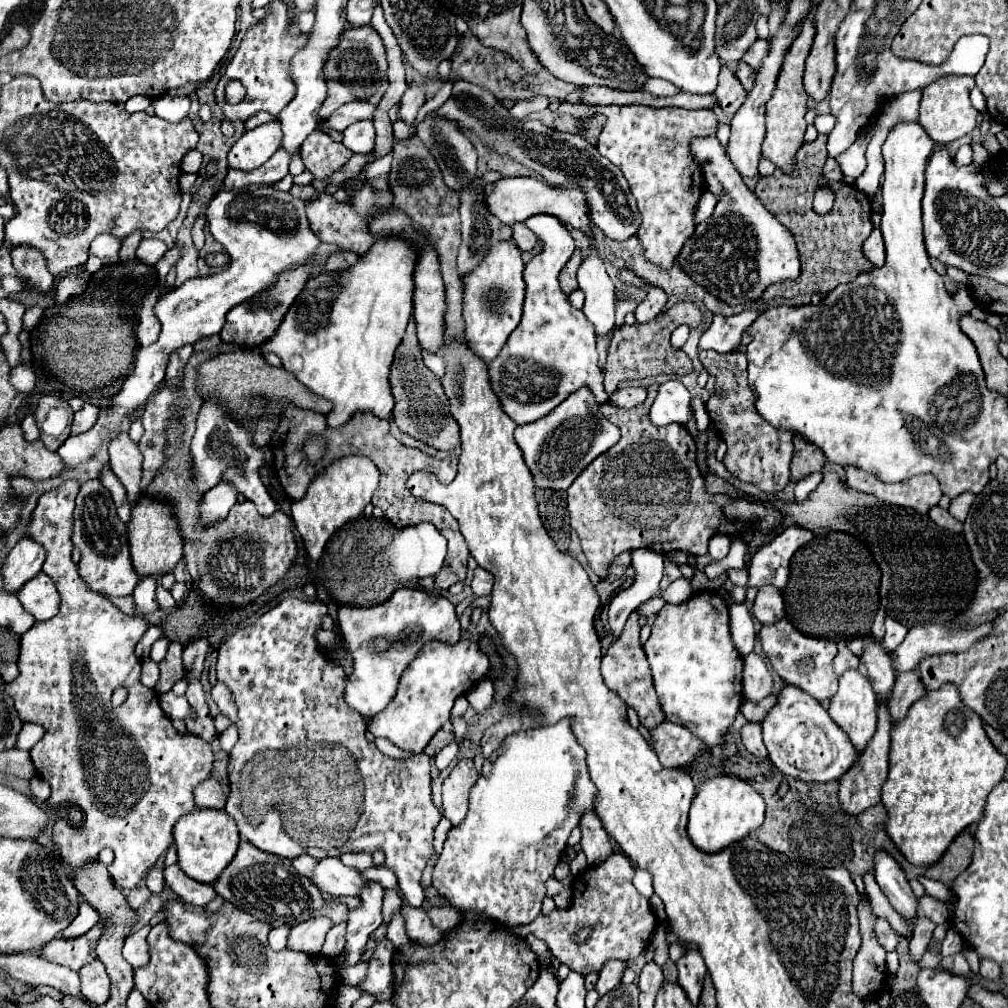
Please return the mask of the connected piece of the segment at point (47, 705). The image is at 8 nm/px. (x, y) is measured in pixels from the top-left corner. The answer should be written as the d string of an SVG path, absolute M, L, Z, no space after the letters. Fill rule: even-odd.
M65 482L63 486L47 492L47 494L41 494L39 500L37 500L37 506L31 514L31 522L25 530L25 536L33 538L35 542L39 542L43 548L45 548L45 562L43 562L43 572L47 576L53 578L55 586L57 586L57 592L59 592L61 604L59 614L47 622L35 622L33 628L21 638L21 652L19 652L19 660L17 660L17 666L19 666L19 676L5 686L7 694L13 698L13 704L15 704L15 710L19 712L19 718L21 720L27 720L27 722L37 722L45 728L45 736L31 748L31 758L33 758L33 764L37 768L37 774L47 780L51 784L51 796L49 796L49 806L59 810L67 804L73 804L77 808L81 808L83 812L83 822L79 826L71 826L67 820L57 820L55 826L53 826L53 840L57 844L57 850L61 852L61 856L67 860L67 864L71 868L81 868L83 864L89 864L89 862L95 862L97 860L97 854L103 850L103 848L111 848L115 852L115 860L109 868L109 874L111 878L115 880L115 884L119 888L135 888L137 882L155 866L155 862L159 860L159 856L163 856L167 852L167 848L173 844L173 826L175 822L193 812L195 810L195 804L193 804L193 788L197 784L201 784L203 780L207 780L211 776L211 768L213 768L213 752L211 752L211 746L207 742L203 742L199 736L195 736L193 732L185 730L185 732L177 732L171 724L171 720L165 716L165 712L161 710L159 702L155 702L155 692L151 688L145 688L141 682L139 682L139 676L141 676L141 660L135 656L135 644L143 638L143 634L147 632L149 624L145 622L145 618L141 616L127 616L123 614L121 610L117 610L105 596L99 596L95 592L91 592L87 588L87 584L83 584L83 578L79 576L77 572L77 564L71 560L71 550L73 550L73 544L71 544L71 520L73 520L73 508L75 508L75 492L79 492L79 486L77 482ZM117 688L127 688L129 694L127 694L127 700L121 704L121 706L113 706L111 704L111 694L117 690Z

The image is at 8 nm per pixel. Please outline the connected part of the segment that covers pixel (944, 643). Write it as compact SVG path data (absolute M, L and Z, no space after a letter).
M991 622L981 624L979 628L955 628L955 630L951 630L949 626L939 626L939 624L911 628L909 634L907 634L907 638L891 652L893 668L897 672L907 672L907 670L913 670L915 666L919 666L919 662L923 658L927 658L927 656L943 654L943 652L963 652L963 648L969 648L971 644L975 644L977 640L981 640L983 636L987 636L991 630L993 630Z

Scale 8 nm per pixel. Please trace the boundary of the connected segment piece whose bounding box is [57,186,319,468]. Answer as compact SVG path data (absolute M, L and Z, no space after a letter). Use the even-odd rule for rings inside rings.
M257 186L249 192L217 192L207 208L207 224L209 232L231 254L229 268L223 274L187 280L183 286L157 300L153 310L163 326L159 340L137 352L133 364L135 370L125 378L121 392L111 398L115 408L101 416L89 432L75 438L69 436L61 444L57 452L65 460L67 468L89 460L107 438L107 434L117 432L121 428L121 420L137 406L145 404L153 392L157 392L163 382L167 358L173 350L181 348L183 344L195 344L203 336L219 334L225 326L225 316L233 306L271 286L283 270L309 264L315 258L315 250L319 246L319 238L309 230L307 224L305 202L293 198L289 192L277 192L271 186Z

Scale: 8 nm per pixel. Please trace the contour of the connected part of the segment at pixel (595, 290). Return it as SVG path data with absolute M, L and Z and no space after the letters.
M591 244L591 254L583 260L583 264L577 270L577 282L579 282L579 288L585 292L585 306L583 306L585 316L593 322L597 336L607 336L615 328L615 290L613 290L611 278L605 272L603 260L597 256L597 250L593 244Z

